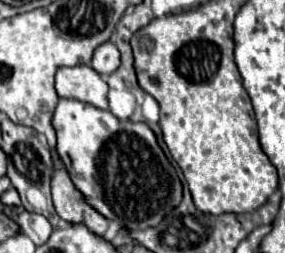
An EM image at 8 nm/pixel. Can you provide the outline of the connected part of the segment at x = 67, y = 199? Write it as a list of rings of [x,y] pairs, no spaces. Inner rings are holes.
[[[57,158],[53,162],[53,176],[51,176],[51,196],[53,196],[53,206],[55,212],[67,220],[67,222],[81,222],[87,224],[95,234],[103,236],[109,220],[99,214],[93,206],[87,204],[87,200],[83,198],[83,194],[75,188],[75,184],[69,178],[69,172],[65,168],[65,164],[61,162],[61,158]]]

